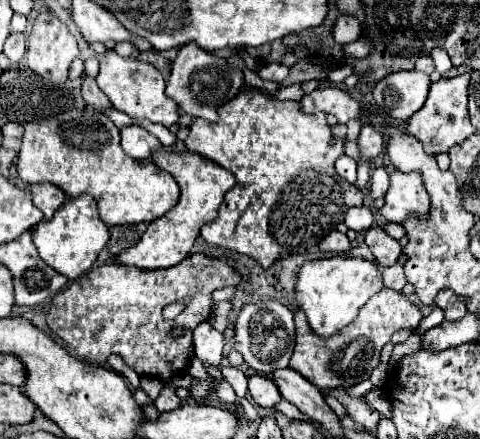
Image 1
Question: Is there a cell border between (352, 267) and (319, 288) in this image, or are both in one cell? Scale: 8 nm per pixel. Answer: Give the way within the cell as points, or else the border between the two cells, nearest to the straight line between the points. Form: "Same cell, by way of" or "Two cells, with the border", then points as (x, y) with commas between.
Same cell, by way of (335, 280)

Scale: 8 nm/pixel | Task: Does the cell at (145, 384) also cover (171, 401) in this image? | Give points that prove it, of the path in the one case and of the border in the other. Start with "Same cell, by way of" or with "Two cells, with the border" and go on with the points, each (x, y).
Two cells, with the border (153, 403), (156, 401), (156, 398), (158, 398), (158, 396), (160, 395), (162, 388), (164, 388), (165, 382)

